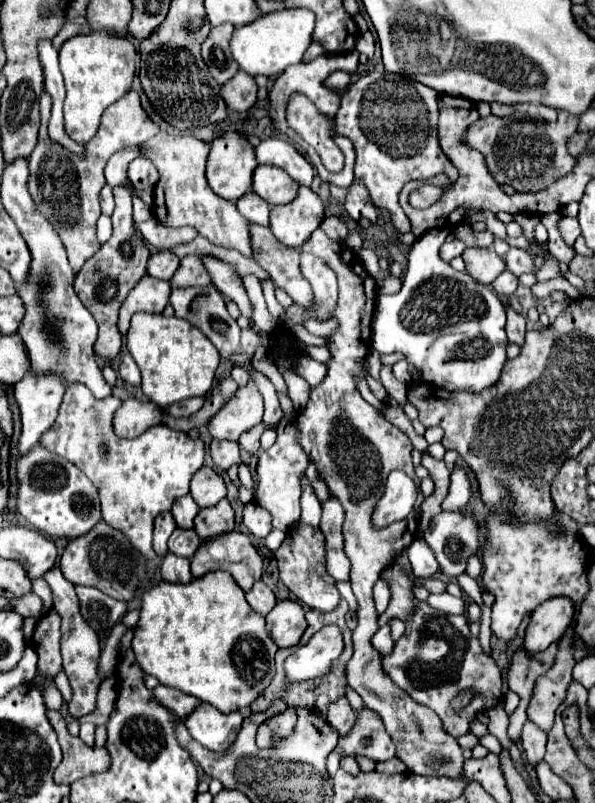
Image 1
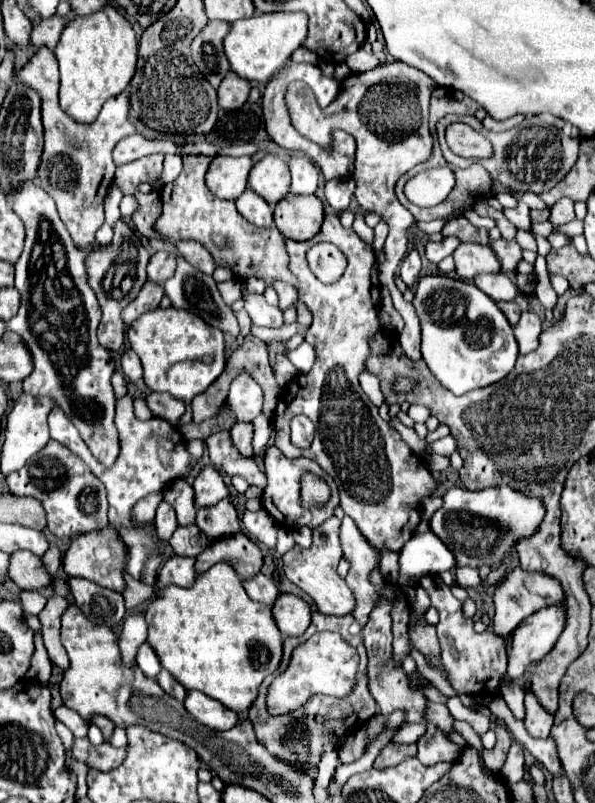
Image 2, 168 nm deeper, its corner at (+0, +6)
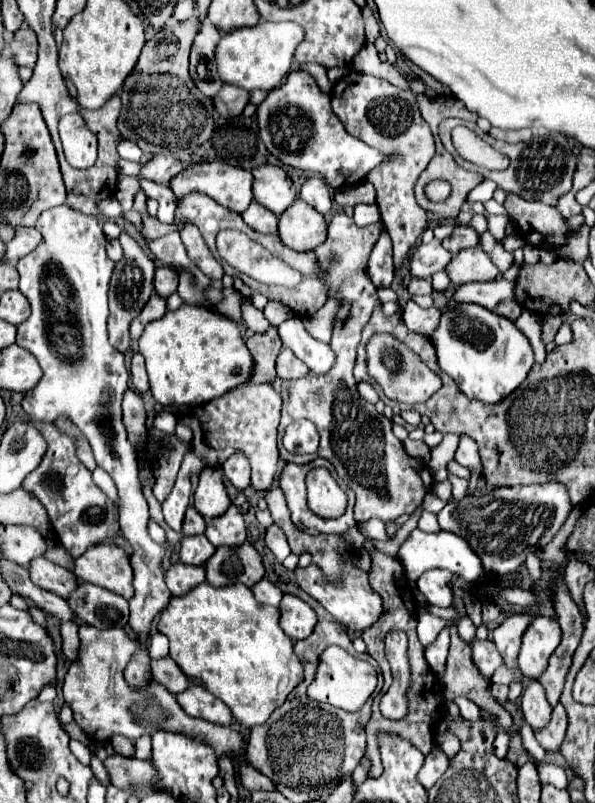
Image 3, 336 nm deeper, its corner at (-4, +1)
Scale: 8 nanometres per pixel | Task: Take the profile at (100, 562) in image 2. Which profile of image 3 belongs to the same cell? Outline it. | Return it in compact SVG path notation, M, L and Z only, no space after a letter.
M97 544L85 550L73 564L73 572L79 580L107 588L123 598L133 596L133 568L129 566L127 552L117 544Z

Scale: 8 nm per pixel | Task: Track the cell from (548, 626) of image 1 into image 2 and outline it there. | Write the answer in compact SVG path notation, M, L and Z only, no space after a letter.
M561 605L541 609L541 613L533 613L533 617L521 621L521 625L511 635L511 647L507 647L507 675L511 679L523 677L531 663L541 661L553 649L563 627L565 609L561 609Z

